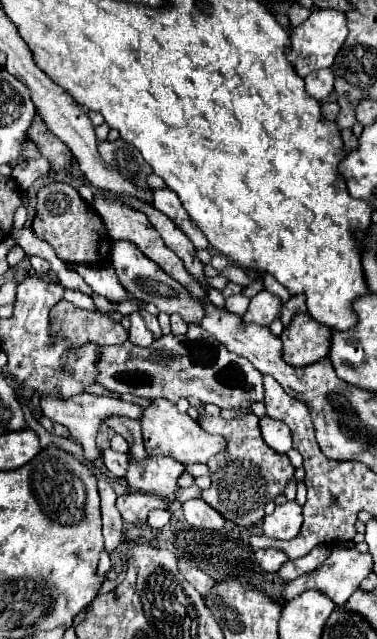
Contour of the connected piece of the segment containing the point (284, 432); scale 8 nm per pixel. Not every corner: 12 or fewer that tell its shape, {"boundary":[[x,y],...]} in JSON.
{"boundary":[[260,418],[262,438],[280,454],[292,448],[292,434],[284,422]]}

